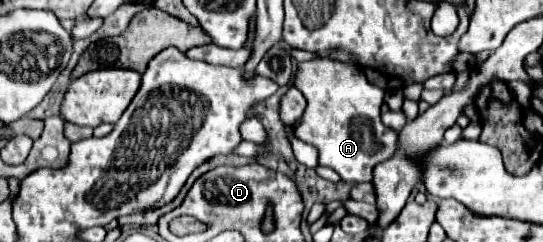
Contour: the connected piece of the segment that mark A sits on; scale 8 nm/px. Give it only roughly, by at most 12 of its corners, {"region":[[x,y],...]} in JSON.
{"region":[[301,61],[295,137],[343,181],[397,149],[385,91],[357,65]]}

